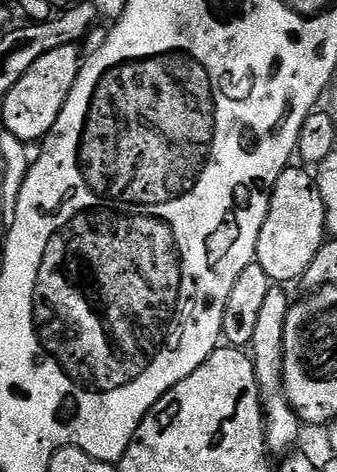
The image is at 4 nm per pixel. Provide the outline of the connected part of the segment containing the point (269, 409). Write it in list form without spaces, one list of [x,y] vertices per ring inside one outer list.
[[[274,284],[267,291],[265,304],[257,319],[257,329],[254,330],[250,350],[255,362],[255,376],[258,378],[261,400],[265,416],[265,440],[269,451],[283,455],[289,453],[300,436],[302,422],[286,399],[283,392],[284,374],[284,330],[286,314],[291,308],[291,299],[283,289],[283,285]]]

